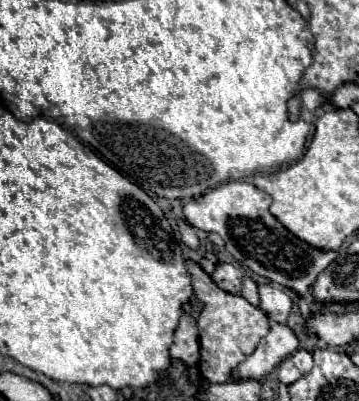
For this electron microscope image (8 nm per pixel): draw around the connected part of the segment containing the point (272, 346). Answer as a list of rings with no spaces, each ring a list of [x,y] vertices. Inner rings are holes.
[[[272,325],[268,335],[262,337],[258,347],[254,349],[254,353],[246,357],[246,361],[242,361],[232,371],[232,381],[238,379],[262,381],[266,375],[270,375],[276,369],[276,365],[284,357],[288,357],[296,349],[298,349],[298,337],[294,335],[294,331],[288,329],[286,325]]]

